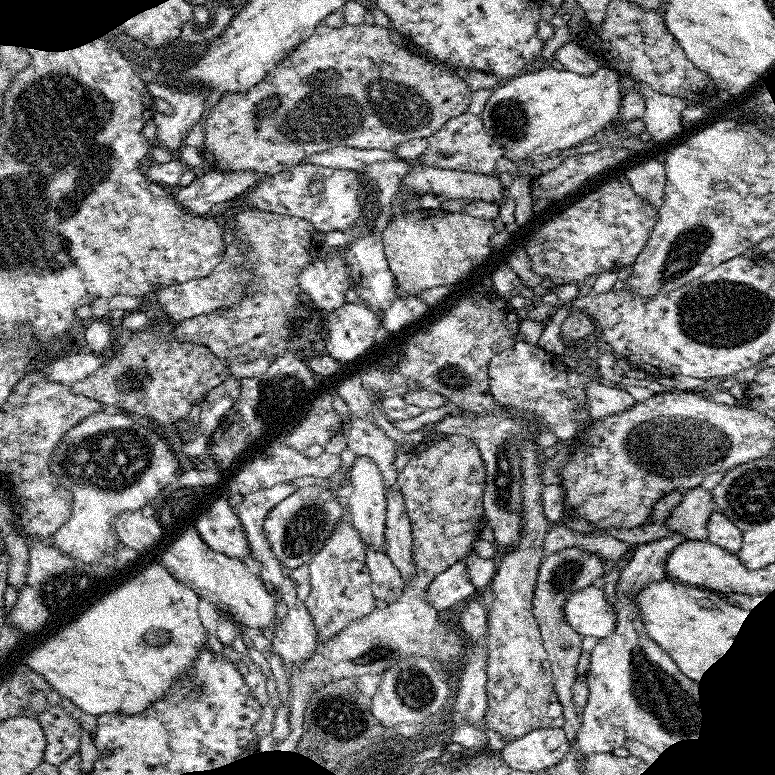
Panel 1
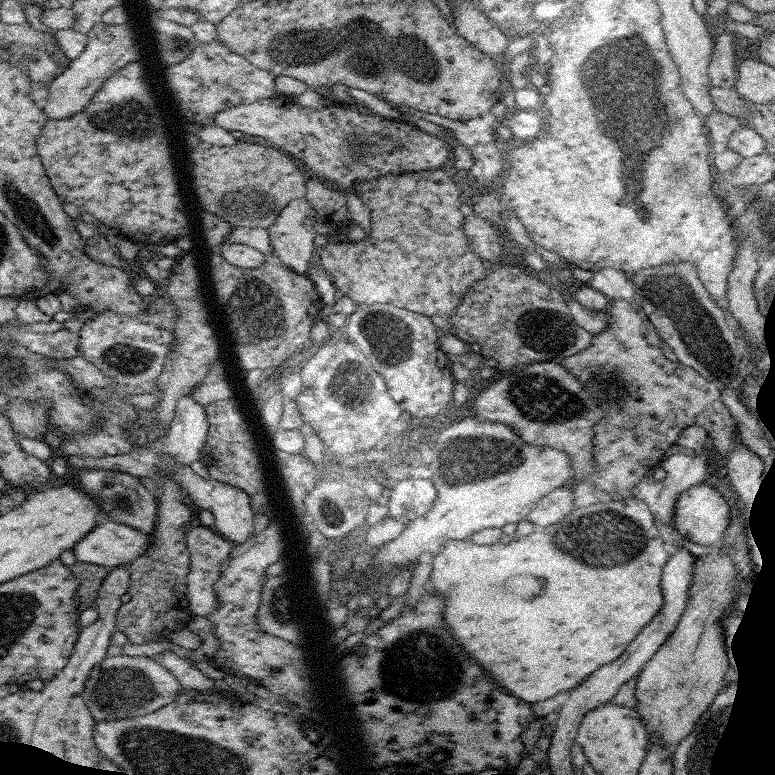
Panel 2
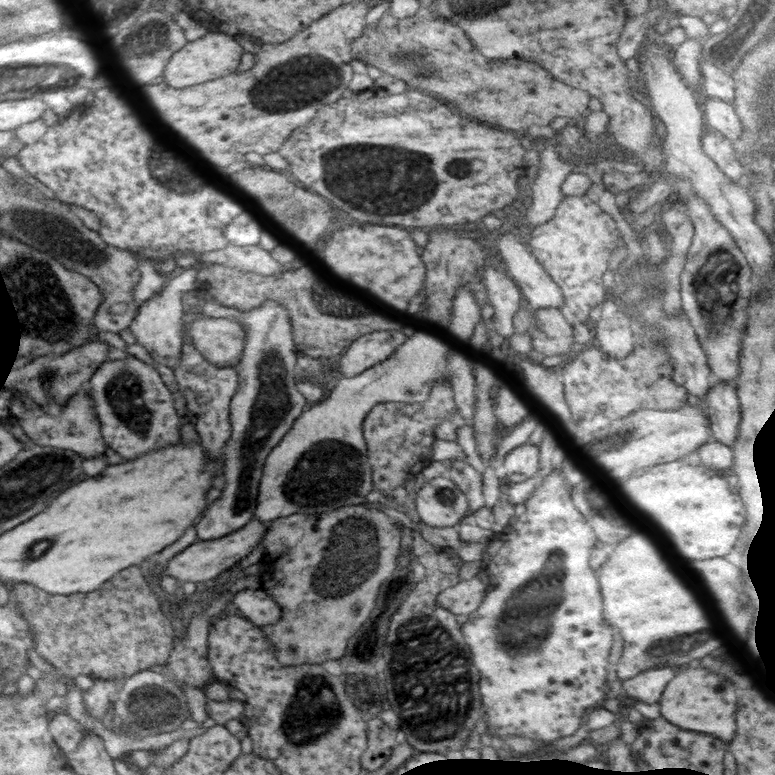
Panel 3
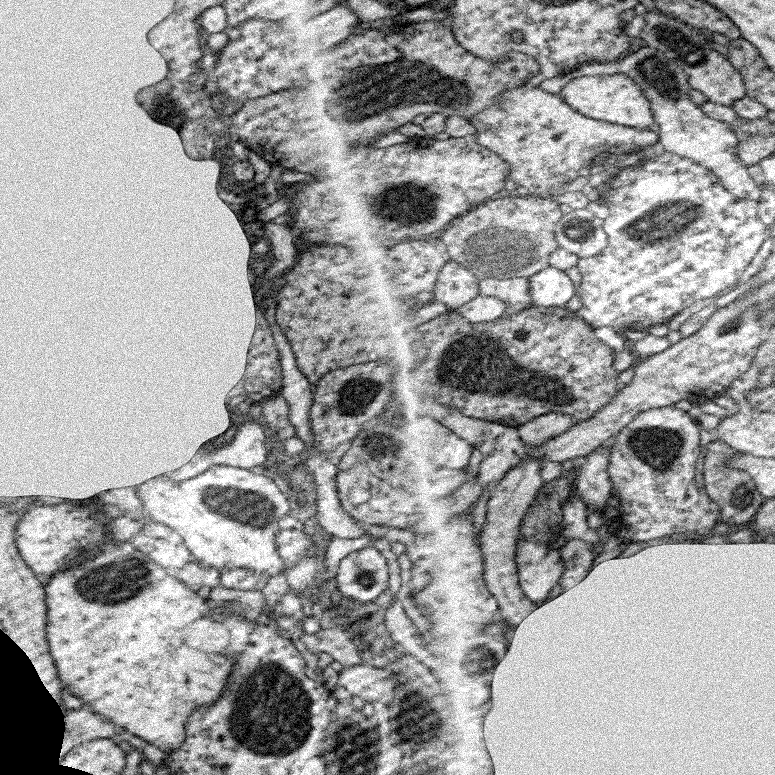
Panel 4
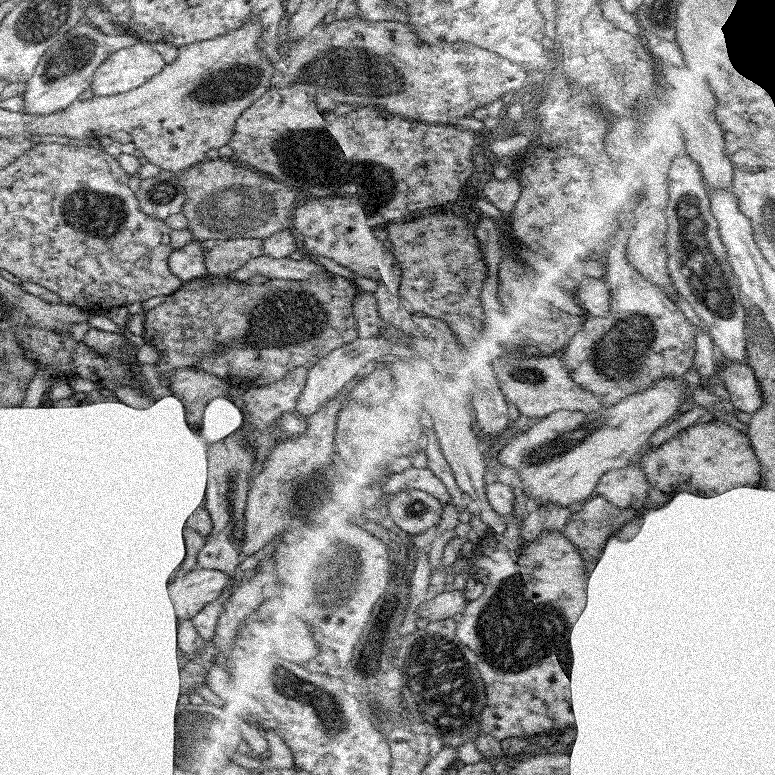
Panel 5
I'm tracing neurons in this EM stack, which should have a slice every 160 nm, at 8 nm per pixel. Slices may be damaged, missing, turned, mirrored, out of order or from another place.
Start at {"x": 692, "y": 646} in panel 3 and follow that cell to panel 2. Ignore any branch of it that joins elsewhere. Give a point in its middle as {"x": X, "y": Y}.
{"x": 600, "y": 570}

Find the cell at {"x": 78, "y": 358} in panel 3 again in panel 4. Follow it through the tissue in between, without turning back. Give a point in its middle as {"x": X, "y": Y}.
{"x": 738, "y": 500}

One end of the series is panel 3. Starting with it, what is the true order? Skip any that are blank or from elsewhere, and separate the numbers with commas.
3, 5, 4, 2, 1

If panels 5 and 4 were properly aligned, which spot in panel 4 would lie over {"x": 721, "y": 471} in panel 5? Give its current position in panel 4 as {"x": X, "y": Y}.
{"x": 60, "y": 538}

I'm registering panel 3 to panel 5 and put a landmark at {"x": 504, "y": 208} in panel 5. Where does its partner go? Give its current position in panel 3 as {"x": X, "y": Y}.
{"x": 532, "y": 228}

